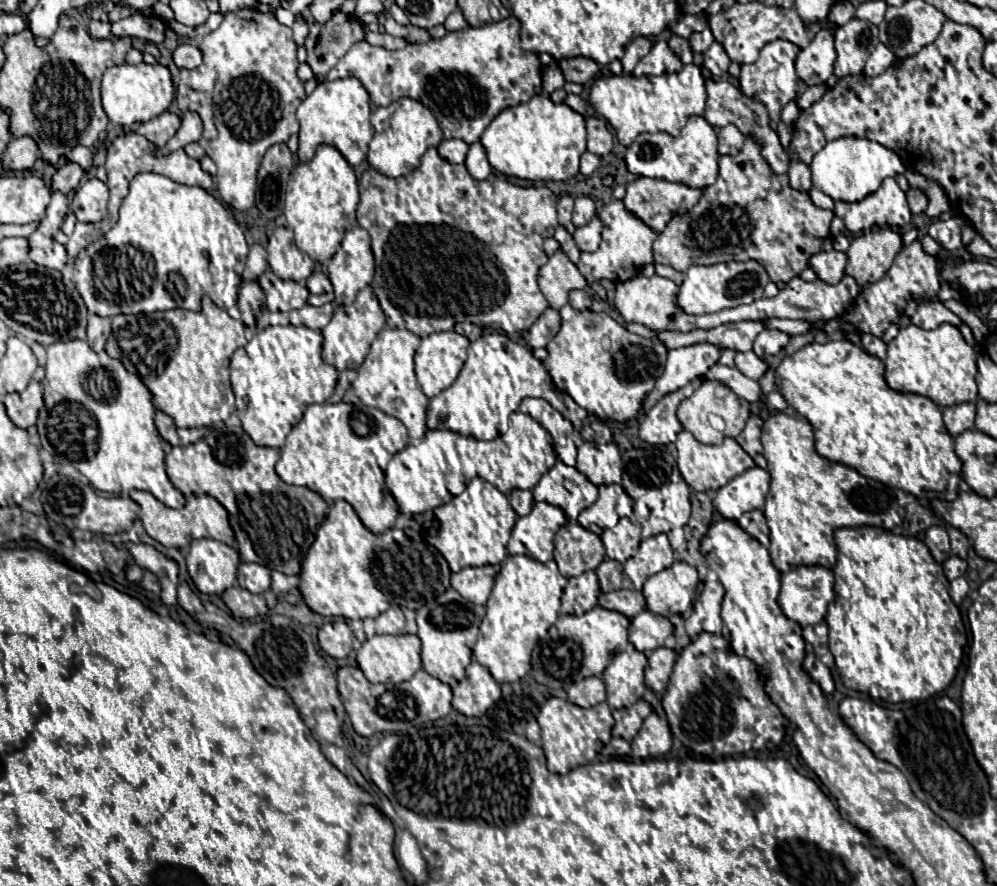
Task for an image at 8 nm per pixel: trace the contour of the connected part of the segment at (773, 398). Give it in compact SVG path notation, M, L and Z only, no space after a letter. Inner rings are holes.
M770 392L768 398L766 398L766 406L768 406L770 410L778 410L778 412L782 412L782 410L786 410L788 402L786 402L786 398L784 398L780 392Z

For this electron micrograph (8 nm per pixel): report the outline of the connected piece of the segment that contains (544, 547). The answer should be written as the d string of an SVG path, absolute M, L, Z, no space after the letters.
M548 502L534 504L532 512L528 516L522 516L516 520L516 526L512 530L510 542L508 542L508 554L528 554L538 562L552 560L554 552L554 534L558 528L566 524L564 512Z

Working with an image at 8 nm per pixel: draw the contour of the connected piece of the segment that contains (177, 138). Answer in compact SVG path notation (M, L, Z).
M186 112L184 118L182 118L180 130L164 146L156 148L156 156L170 154L170 152L174 152L178 148L184 148L190 142L198 142L200 134L202 134L202 122L200 122L198 114L196 112Z

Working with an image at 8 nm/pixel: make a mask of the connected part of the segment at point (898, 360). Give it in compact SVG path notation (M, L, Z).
M914 324L900 328L898 336L888 344L886 382L892 390L904 394L920 394L930 398L940 408L962 402L976 402L976 352L962 338L960 330L950 324L942 324L936 330L924 330Z

